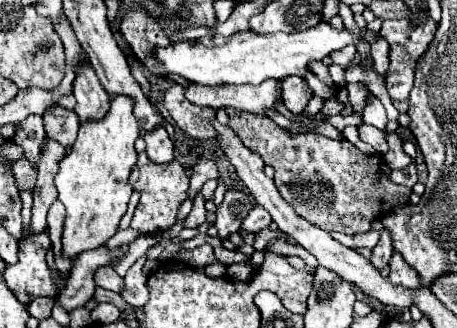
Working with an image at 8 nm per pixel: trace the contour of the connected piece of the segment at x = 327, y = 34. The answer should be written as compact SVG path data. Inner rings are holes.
M321 21L305 31L295 33L235 33L229 37L213 35L213 37L201 37L195 41L177 41L169 43L167 47L155 47L153 59L161 67L163 75L179 75L199 85L243 85L253 83L259 85L265 79L283 79L289 75L299 75L307 81L314 95L324 100L332 99L338 91L338 86L333 89L319 81L316 75L307 72L309 61L321 61L323 57L331 55L333 51L343 49L345 45L357 45L359 41L373 45L381 35L371 29L361 29L361 35L353 35L349 29L335 29L331 23Z

